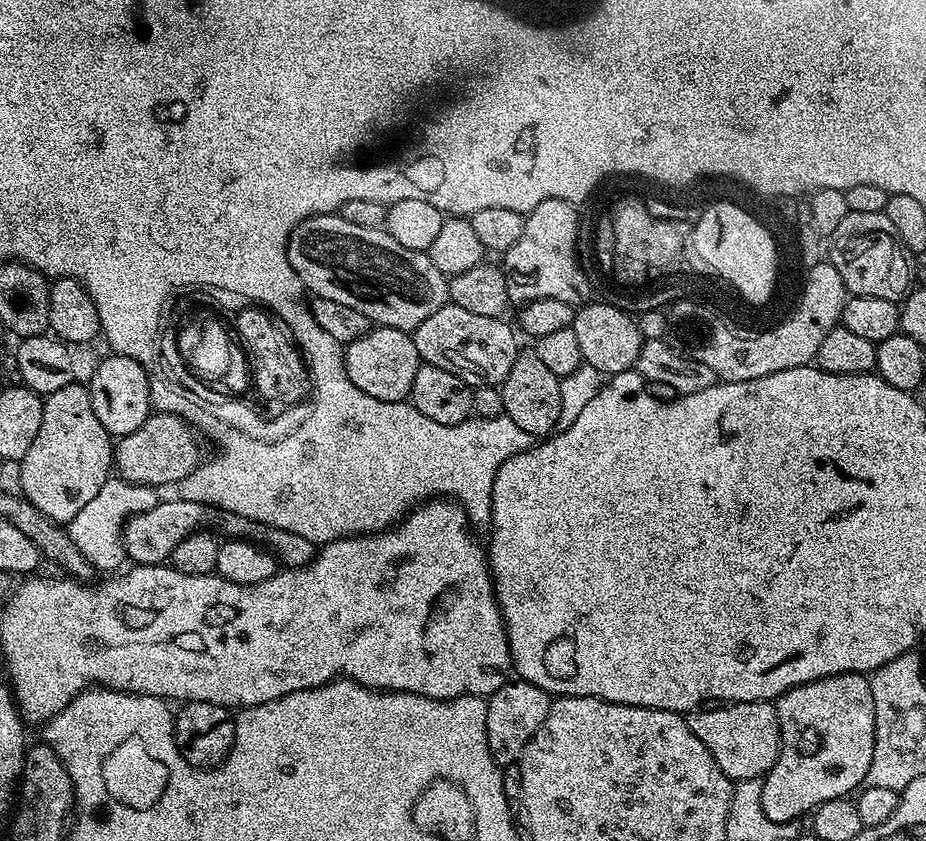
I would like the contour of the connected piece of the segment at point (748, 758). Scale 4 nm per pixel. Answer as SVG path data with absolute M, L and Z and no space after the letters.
M759 700L741 704L724 702L719 706L701 706L687 713L686 719L692 733L702 742L702 746L706 746L706 750L710 750L714 762L718 762L718 770L722 770L722 774L726 774L733 782L760 780L768 775L768 771L780 757L780 727L775 703Z

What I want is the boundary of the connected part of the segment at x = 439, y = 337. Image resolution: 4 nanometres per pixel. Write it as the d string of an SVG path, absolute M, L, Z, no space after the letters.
M449 302L434 310L426 322L414 329L411 337L423 363L458 374L458 378L473 390L494 388L503 384L506 374L510 374L518 351L513 325L506 321L498 316L485 318L483 314L473 314Z

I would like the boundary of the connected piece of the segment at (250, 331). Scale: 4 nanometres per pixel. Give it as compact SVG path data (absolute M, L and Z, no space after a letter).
M262 309L237 311L234 318L238 343L248 357L250 380L254 385L255 395L270 398L272 394L276 402L277 400L292 400L294 403L303 401L310 392L308 368L304 365L304 358L291 335Z

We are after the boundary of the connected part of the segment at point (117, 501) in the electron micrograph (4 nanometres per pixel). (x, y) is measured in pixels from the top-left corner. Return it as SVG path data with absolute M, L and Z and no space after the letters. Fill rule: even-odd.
M109 478L102 490L98 490L98 494L94 494L94 498L90 498L90 502L86 502L86 506L82 506L82 510L78 510L78 514L74 514L66 526L74 546L82 550L93 566L125 563L124 524L131 516L150 510L154 503L152 496L153 489L147 484L131 484L128 480Z

